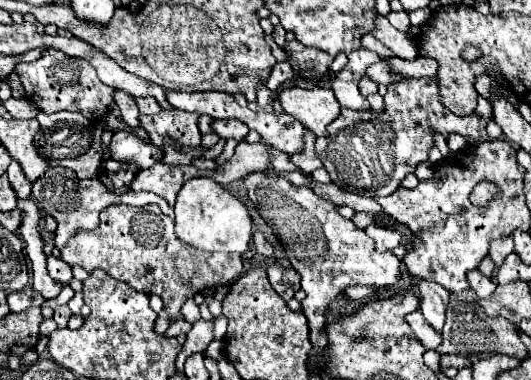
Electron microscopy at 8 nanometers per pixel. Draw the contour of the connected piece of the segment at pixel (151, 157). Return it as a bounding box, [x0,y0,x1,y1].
[108,129,162,169]

